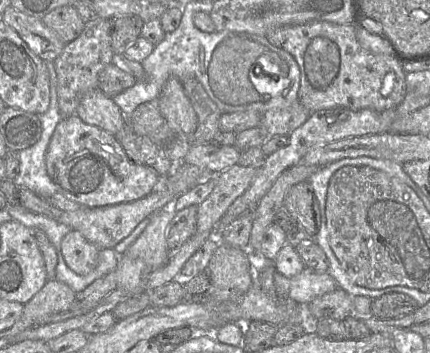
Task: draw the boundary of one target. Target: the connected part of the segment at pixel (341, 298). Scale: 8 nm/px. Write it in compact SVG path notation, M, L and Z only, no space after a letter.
M336 288L334 291L314 299L307 304L309 322L313 323L325 318L343 322L347 317L355 315L353 298L343 289Z

